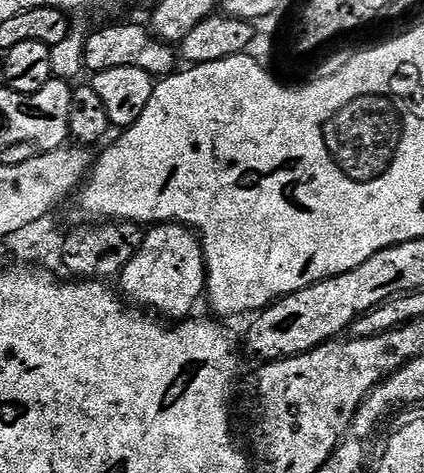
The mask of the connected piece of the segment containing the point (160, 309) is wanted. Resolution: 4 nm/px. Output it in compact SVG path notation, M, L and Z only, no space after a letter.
M175 221L151 226L118 278L119 292L133 306L164 319L187 318L191 314L188 312L205 296L207 284L208 270L204 268L204 247L199 236Z

